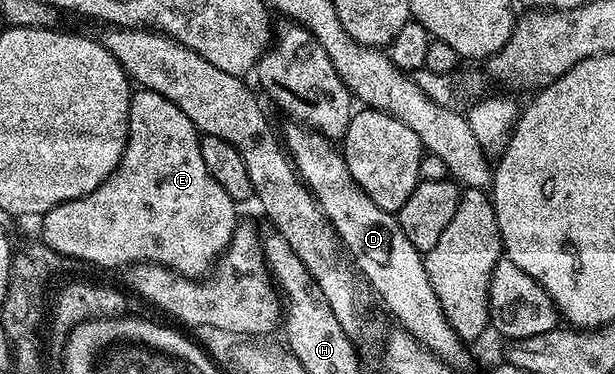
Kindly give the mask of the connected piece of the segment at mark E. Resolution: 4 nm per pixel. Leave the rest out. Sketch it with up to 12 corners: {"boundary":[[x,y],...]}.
{"boundary":[[150,89],[117,170],[40,218],[40,240],[105,269],[201,279],[238,206],[202,134]]}

